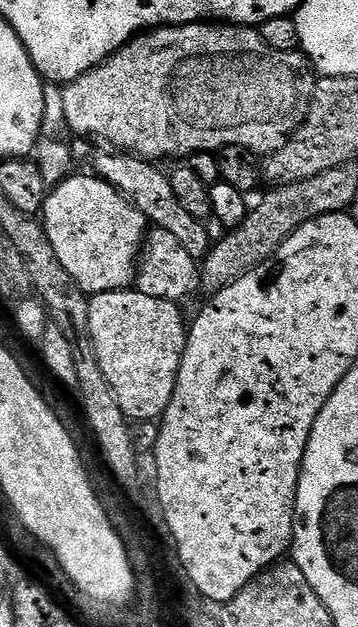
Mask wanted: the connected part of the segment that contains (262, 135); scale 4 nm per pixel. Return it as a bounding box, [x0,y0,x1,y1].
[59,22,315,160]

